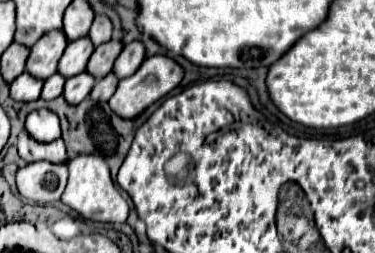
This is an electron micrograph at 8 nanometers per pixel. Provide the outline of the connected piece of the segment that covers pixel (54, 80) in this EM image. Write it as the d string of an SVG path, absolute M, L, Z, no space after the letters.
M54 73L50 79L44 81L44 89L42 89L42 99L54 99L58 95L62 95L66 77L62 77L60 73Z

